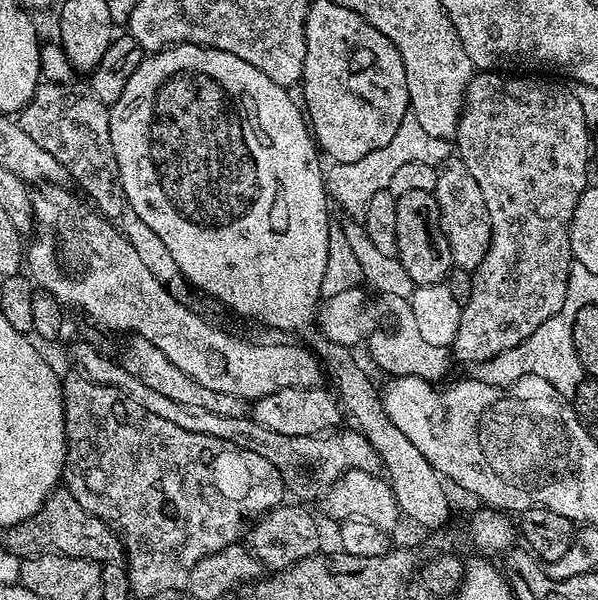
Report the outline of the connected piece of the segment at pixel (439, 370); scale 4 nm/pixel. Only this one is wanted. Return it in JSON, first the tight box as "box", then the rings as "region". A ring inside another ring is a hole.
{"box":[365,295,453,383],"region":[[[386,295],[381,300],[384,311],[391,316],[393,323],[391,329],[374,328],[365,342],[369,349],[372,361],[391,377],[415,377],[435,383],[437,379],[445,376],[450,365],[453,365],[453,357],[449,347],[432,346],[422,338],[418,324],[414,320],[413,309],[410,300],[403,297]]]}

